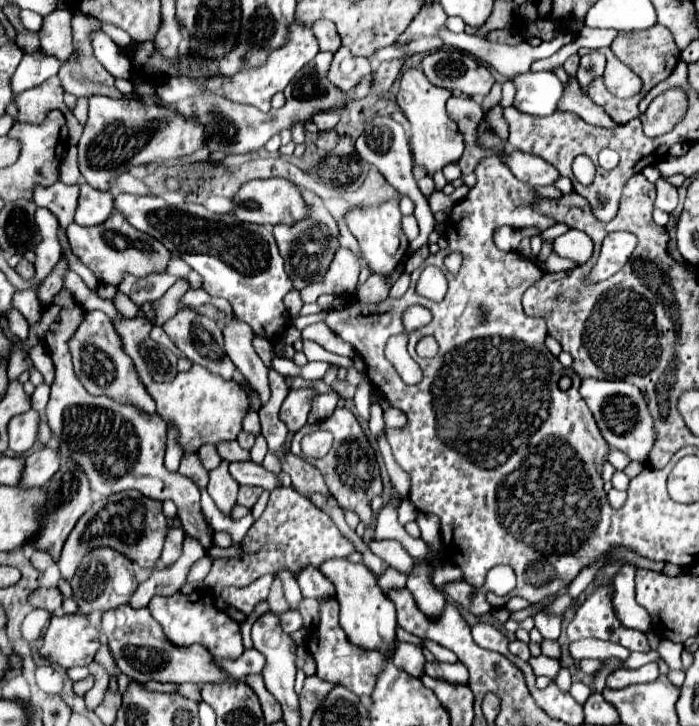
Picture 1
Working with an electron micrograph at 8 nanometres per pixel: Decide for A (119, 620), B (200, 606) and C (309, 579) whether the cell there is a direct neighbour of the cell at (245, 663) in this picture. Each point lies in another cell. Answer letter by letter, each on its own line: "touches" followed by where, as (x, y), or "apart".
A: touches (219, 668)
B: touches (230, 659)
C: apart

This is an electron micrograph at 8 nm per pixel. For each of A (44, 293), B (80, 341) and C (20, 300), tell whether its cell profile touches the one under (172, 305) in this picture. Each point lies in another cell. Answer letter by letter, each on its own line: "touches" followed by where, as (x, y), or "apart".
A: apart
B: apart
C: apart

